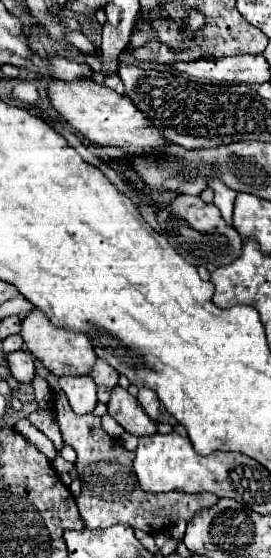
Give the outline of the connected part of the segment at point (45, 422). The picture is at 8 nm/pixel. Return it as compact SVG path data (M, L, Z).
M38 408L36 412L32 412L30 416L30 422L38 428L38 430L42 430L52 442L54 442L54 448L58 450L58 454L62 452L62 446L64 446L64 442L62 442L62 438L60 438L60 430L58 430L58 426L56 426L56 420L54 420L54 414L50 412L50 410L44 410L44 408Z

